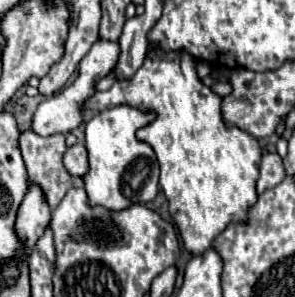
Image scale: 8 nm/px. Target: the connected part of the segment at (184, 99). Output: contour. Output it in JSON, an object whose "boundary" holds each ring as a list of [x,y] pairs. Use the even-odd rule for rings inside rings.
{"boundary":[[[149,48],[149,54],[139,68],[139,72],[129,82],[117,82],[113,84],[105,94],[93,94],[85,100],[83,108],[93,110],[105,110],[109,106],[117,104],[129,104],[137,106],[141,110],[153,110],[157,118],[141,128],[137,132],[137,138],[147,142],[159,160],[161,166],[161,190],[167,196],[169,202],[169,214],[181,234],[183,246],[193,256],[203,254],[207,248],[211,248],[213,240],[233,222],[245,220],[249,208],[257,200],[255,182],[259,176],[259,162],[261,162],[261,146],[259,142],[239,130],[239,128],[227,128],[221,118],[221,96],[213,94],[211,88],[201,84],[197,70],[195,70],[195,58],[187,54],[187,58],[177,58],[175,52],[165,54],[163,50]]]}

